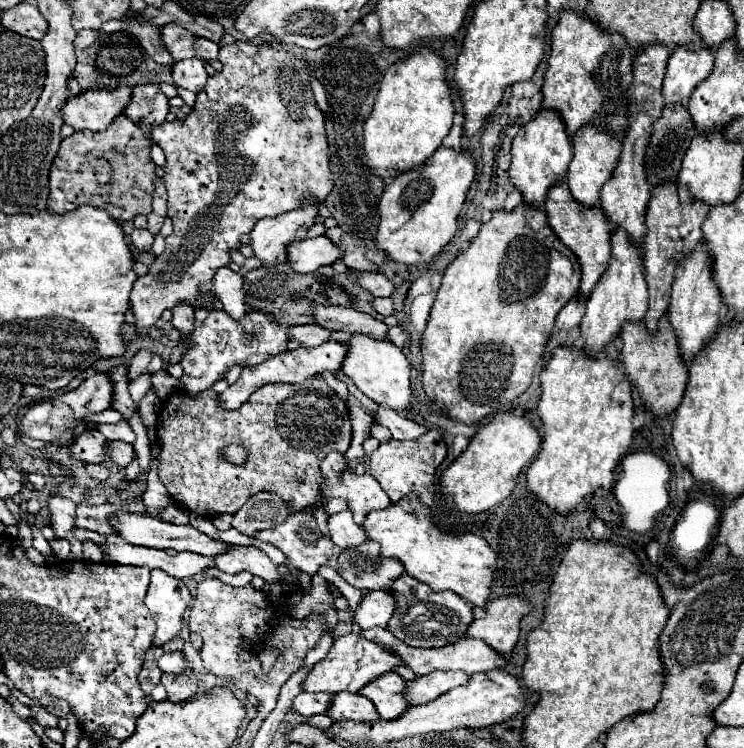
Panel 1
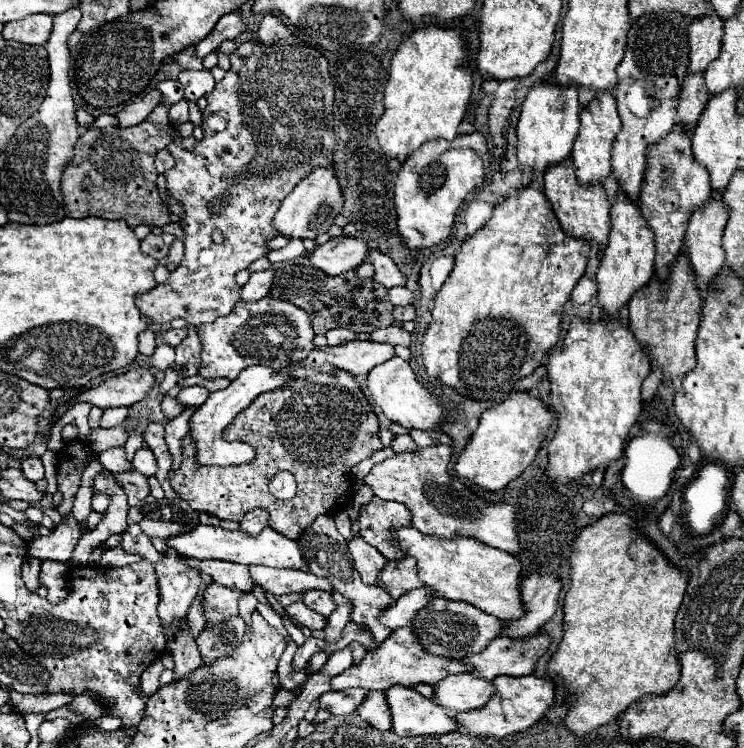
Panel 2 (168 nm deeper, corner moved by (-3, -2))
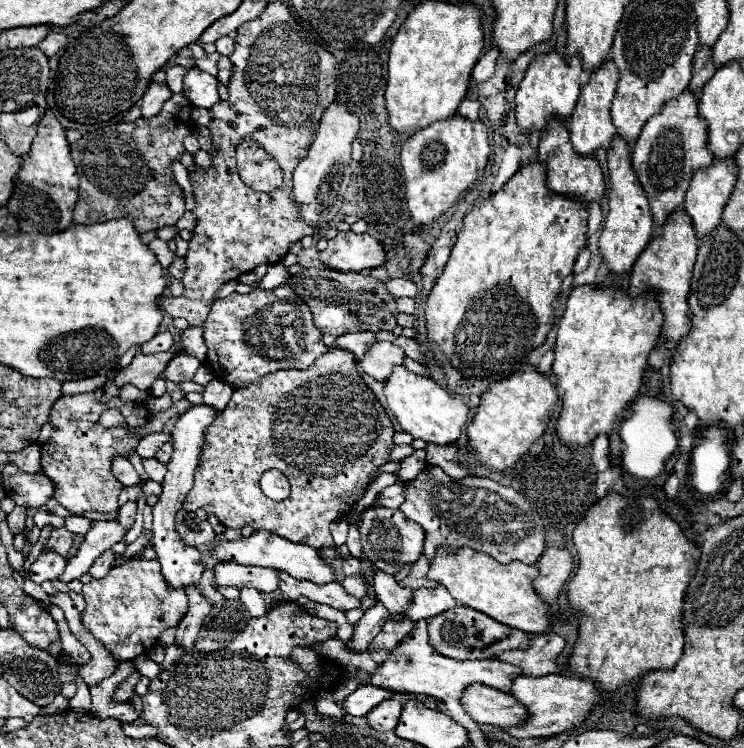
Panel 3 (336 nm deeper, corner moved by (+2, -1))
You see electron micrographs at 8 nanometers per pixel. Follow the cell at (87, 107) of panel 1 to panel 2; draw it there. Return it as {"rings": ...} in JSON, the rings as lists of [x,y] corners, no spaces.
{"rings":[[[157,89],[149,90],[141,99],[137,99],[135,103],[131,103],[127,109],[123,109],[121,113],[117,113],[117,119],[121,123],[121,127],[131,127],[137,125],[141,121],[145,121],[149,117],[149,113],[161,103],[161,93]]]}

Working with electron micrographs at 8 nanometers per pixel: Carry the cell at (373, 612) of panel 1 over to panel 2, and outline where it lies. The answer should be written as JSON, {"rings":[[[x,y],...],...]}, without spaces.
{"rings":[[[421,587],[421,589],[413,589],[403,593],[395,605],[391,605],[389,609],[385,609],[381,613],[381,623],[385,623],[391,629],[399,629],[405,625],[411,625],[413,617],[417,615],[417,611],[421,611],[423,607],[427,607],[427,603],[435,597],[435,591],[431,587]]]}

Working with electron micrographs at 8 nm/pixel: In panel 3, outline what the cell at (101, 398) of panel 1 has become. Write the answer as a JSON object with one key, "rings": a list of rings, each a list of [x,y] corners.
{"rings":[[[172,346],[170,352],[164,352],[164,354],[154,354],[154,356],[148,356],[148,354],[142,354],[142,352],[136,352],[136,356],[132,358],[130,366],[122,368],[116,376],[114,376],[114,382],[118,388],[126,386],[126,384],[132,384],[140,390],[150,390],[152,382],[164,372],[168,360],[178,352],[180,348],[178,346]]]}

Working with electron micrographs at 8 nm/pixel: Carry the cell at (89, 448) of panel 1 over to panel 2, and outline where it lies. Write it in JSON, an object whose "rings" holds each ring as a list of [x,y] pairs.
{"rings":[[[123,447],[107,449],[107,451],[99,453],[99,459],[101,459],[101,465],[111,473],[129,473],[129,471],[133,471],[133,465],[131,465],[131,461],[127,461]]]}

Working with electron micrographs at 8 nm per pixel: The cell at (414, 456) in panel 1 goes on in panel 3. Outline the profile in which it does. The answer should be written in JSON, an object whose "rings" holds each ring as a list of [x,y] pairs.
{"rings":[[[426,466],[414,480],[404,482],[404,514],[418,522],[424,532],[424,554],[434,558],[438,546],[446,544],[452,550],[470,546],[486,552],[494,560],[508,564],[520,560],[536,564],[544,550],[544,528],[536,510],[512,488],[500,486],[488,478],[450,478],[438,466]]]}

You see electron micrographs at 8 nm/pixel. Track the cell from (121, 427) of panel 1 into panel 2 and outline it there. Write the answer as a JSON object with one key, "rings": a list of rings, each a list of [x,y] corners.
{"rings":[[[119,407],[119,409],[105,409],[101,417],[101,427],[115,427],[121,425],[129,415],[129,407]]]}

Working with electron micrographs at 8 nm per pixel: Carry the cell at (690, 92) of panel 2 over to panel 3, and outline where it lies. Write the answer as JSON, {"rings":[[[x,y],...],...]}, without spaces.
{"rings":[[[712,48],[698,50],[692,60],[692,80],[688,90],[692,94],[698,94],[704,88],[704,84],[714,76],[714,72],[716,72],[716,66],[712,64]]]}

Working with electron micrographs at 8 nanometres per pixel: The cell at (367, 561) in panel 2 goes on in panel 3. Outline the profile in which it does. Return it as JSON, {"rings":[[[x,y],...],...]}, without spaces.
{"rings":[[[372,566],[368,572],[370,572],[372,586],[374,586],[374,592],[376,592],[378,600],[388,608],[388,612],[394,618],[400,618],[402,612],[404,612],[404,608],[408,606],[408,602],[412,598],[412,590],[398,586],[396,580],[394,580],[394,576],[386,574],[380,568]]]}

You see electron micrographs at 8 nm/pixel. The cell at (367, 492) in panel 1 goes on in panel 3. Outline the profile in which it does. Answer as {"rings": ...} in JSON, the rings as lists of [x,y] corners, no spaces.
{"rings":[[[372,506],[362,514],[362,520],[358,524],[360,530],[360,540],[362,540],[362,548],[364,548],[364,556],[376,564],[378,568],[382,568],[388,574],[398,572],[404,564],[414,562],[420,558],[422,554],[422,544],[424,544],[424,530],[408,520],[402,510],[392,510],[392,508],[384,508],[384,506]]]}

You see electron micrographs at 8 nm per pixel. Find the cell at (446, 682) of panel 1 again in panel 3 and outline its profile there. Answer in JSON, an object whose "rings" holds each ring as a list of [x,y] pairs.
{"rings":[[[468,686],[460,702],[476,724],[516,726],[526,720],[526,708],[522,704],[502,690],[490,690],[490,686]]]}

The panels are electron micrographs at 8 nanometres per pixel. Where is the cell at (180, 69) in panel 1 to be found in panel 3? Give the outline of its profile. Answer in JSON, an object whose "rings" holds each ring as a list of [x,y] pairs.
{"rings":[[[190,68],[188,74],[184,76],[184,96],[194,106],[210,108],[220,100],[216,84],[218,84],[216,76],[208,74],[200,68]]]}

